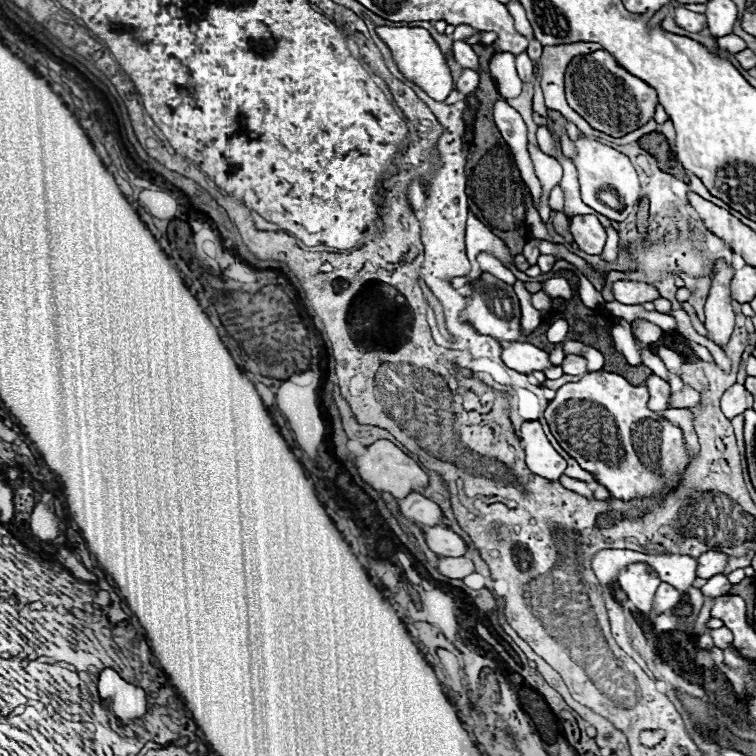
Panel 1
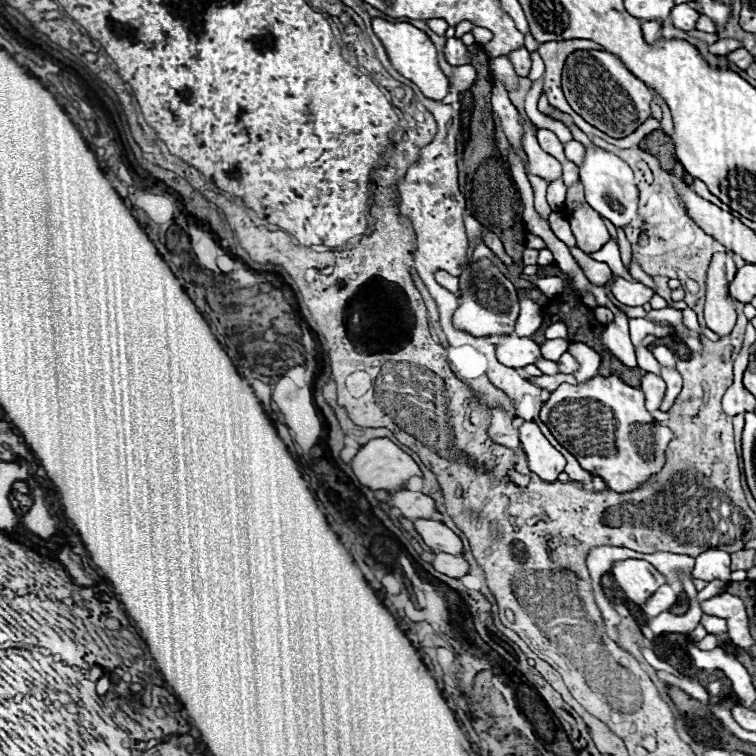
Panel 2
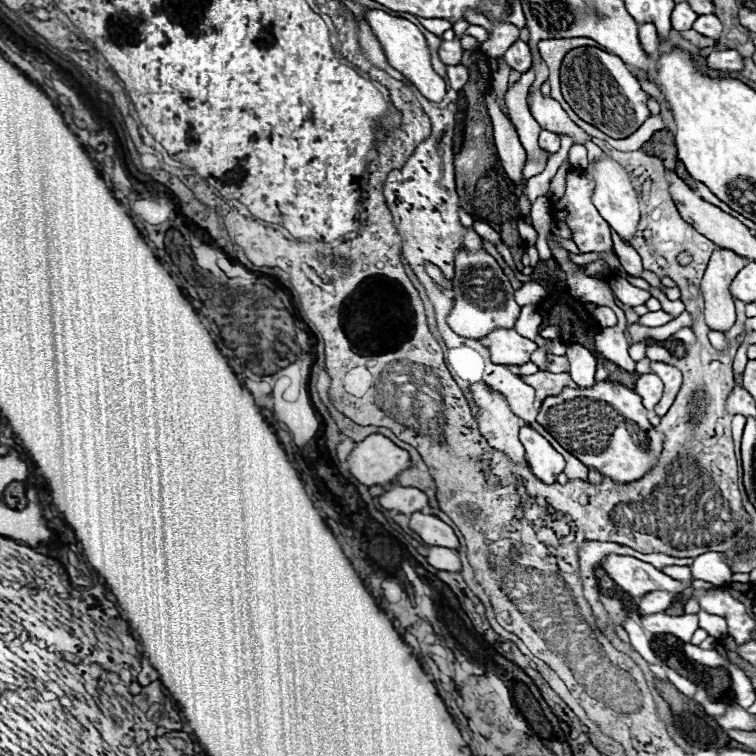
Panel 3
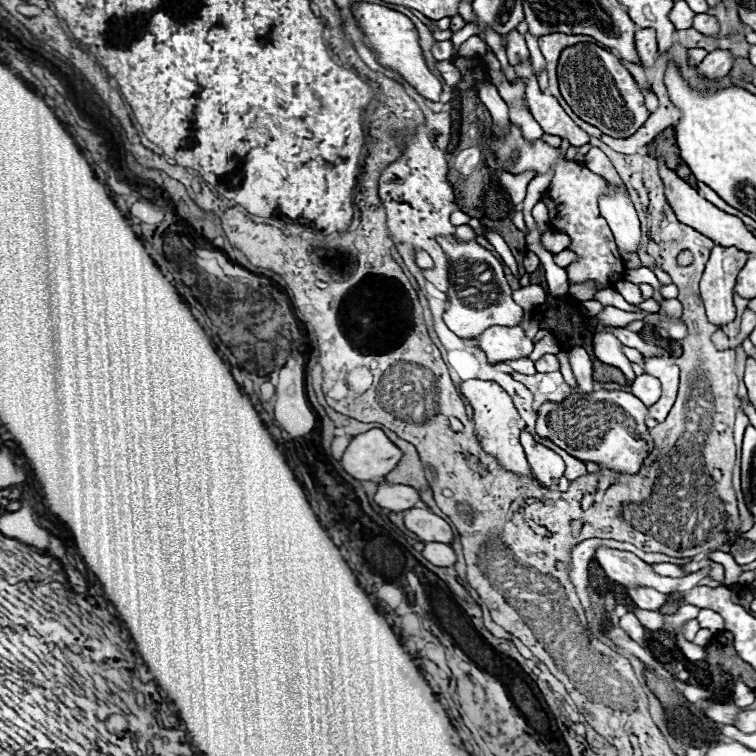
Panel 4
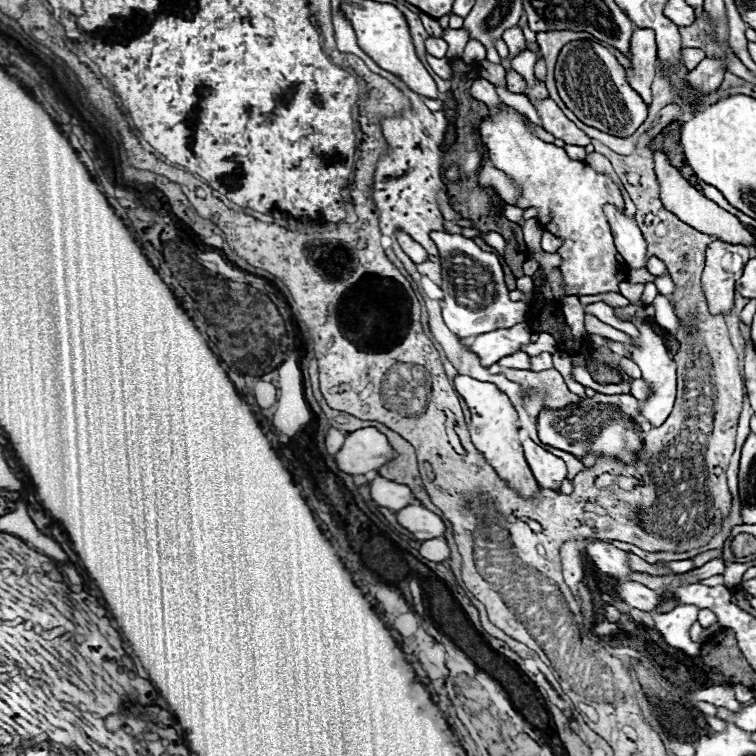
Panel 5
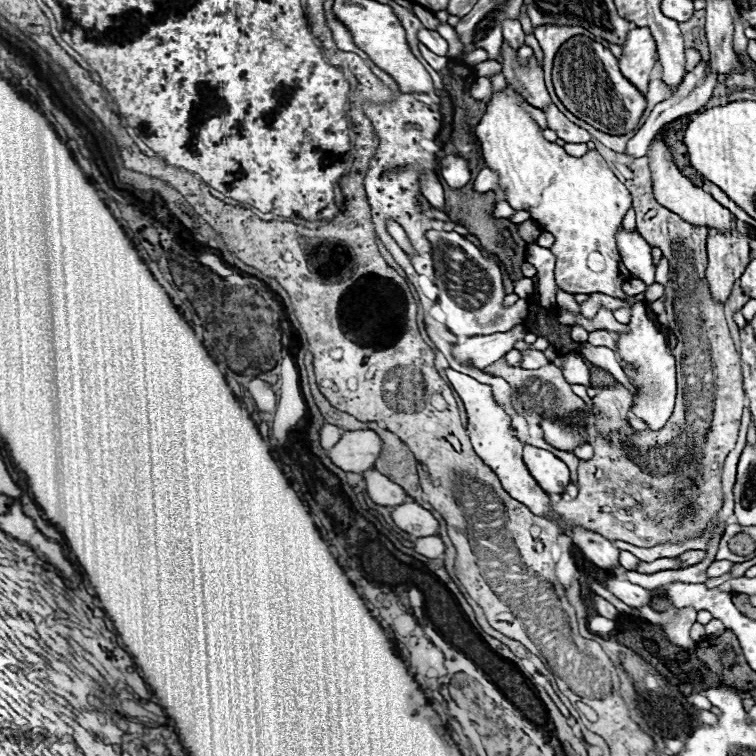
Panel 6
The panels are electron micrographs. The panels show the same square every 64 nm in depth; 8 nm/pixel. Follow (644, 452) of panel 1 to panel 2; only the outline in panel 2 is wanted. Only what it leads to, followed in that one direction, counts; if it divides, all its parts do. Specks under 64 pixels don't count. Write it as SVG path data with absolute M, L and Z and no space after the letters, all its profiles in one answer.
M594 376L586 384L560 384L558 390L550 394L540 410L540 420L548 426L552 436L580 462L580 466L592 474L604 478L604 482L616 492L630 492L644 484L652 474L660 472L664 466L664 452L672 440L670 428L656 422L644 408L644 392L624 384L616 376Z

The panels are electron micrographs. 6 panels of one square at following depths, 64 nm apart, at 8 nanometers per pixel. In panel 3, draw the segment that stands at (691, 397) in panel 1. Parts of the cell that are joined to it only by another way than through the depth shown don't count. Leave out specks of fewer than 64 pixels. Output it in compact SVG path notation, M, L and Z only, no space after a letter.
M652 362L652 372L656 376L660 376L660 380L664 382L664 394L660 398L660 402L654 406L654 412L658 416L664 416L668 412L668 408L672 406L678 390L680 390L680 384L682 384L682 374L678 368L670 366L670 364L664 364L664 362Z

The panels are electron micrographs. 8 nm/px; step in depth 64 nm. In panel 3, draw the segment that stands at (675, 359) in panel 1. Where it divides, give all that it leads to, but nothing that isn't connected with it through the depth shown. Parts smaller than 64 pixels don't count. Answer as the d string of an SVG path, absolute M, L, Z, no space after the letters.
M646 346L646 358L654 360L654 362L670 362L670 352L662 346Z

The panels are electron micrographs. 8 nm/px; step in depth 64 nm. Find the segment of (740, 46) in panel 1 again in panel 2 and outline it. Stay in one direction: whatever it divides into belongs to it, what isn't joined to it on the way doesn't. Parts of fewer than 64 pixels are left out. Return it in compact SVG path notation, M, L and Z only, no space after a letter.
M730 38L730 40L718 40L712 46L708 46L708 52L712 52L712 54L728 54L732 50L738 50L740 46L742 44L738 40L734 40L734 38Z

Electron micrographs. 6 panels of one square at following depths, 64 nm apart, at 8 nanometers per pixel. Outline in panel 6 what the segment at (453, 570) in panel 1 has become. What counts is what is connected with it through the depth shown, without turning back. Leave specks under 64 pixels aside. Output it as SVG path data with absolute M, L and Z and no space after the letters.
M420 536L420 538L412 538L412 542L414 542L414 550L426 558L440 558L444 554L444 544L438 536Z

